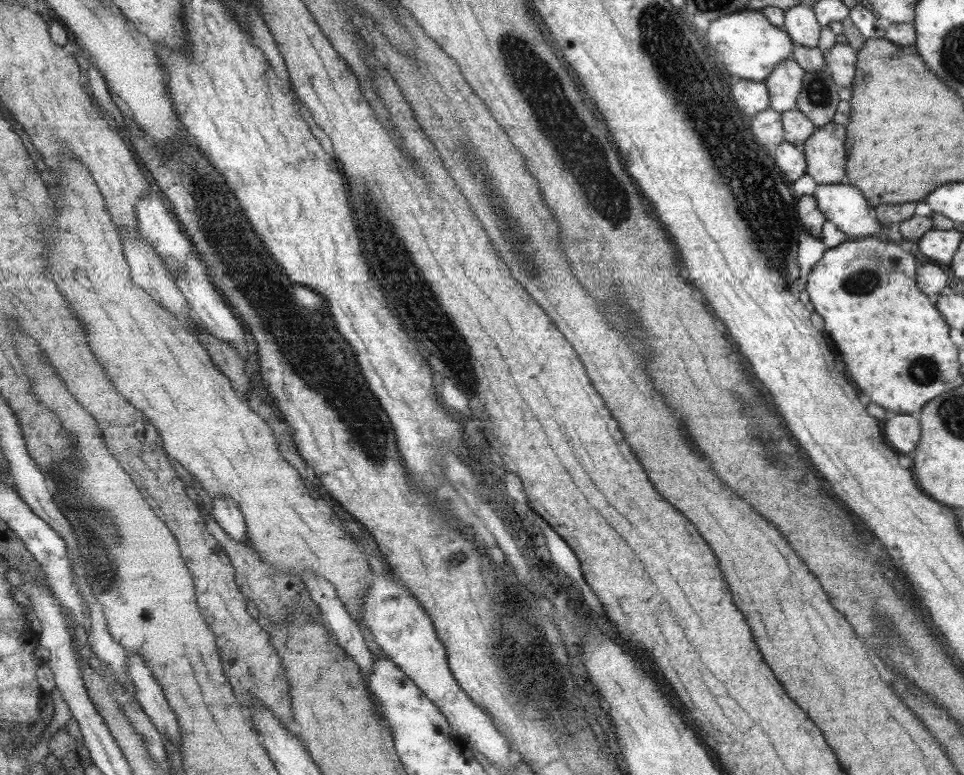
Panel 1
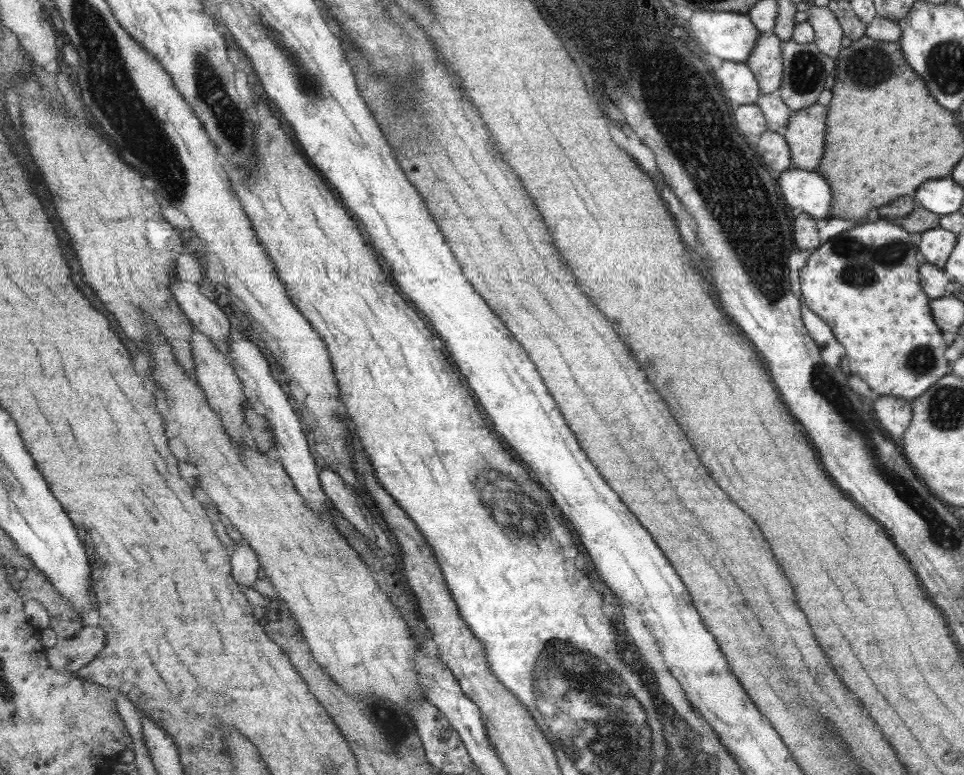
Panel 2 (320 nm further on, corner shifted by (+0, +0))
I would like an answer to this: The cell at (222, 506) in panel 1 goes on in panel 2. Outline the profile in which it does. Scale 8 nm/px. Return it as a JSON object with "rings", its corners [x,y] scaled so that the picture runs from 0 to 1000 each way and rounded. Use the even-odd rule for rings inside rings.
{"rings":[[[253,698],[246,701],[247,707],[241,717],[242,741],[244,750],[254,759],[262,759],[269,748],[272,729],[265,708]]]}

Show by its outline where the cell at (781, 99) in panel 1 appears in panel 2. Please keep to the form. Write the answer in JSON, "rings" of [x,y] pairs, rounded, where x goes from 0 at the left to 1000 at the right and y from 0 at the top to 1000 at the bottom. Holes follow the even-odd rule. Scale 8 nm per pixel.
{"rings":[[[787,43],[772,81],[781,90],[789,121],[807,117],[811,108],[812,90],[810,53],[806,46]]]}

